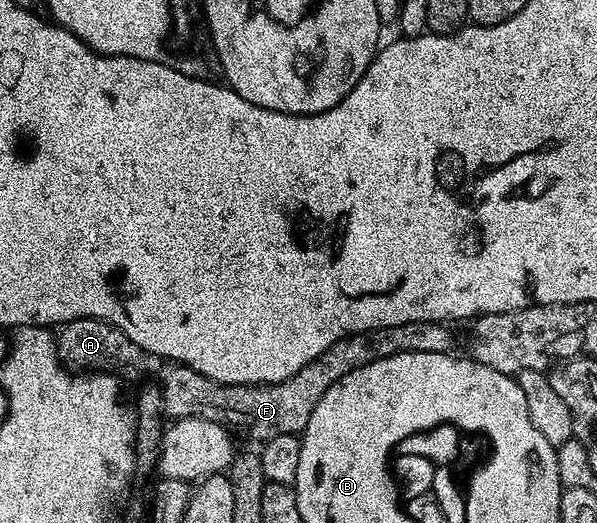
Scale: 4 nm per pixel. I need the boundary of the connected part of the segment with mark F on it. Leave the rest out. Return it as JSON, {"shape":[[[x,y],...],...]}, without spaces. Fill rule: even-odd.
{"shape":[[[412,321],[408,325],[392,325],[373,334],[349,335],[336,341],[320,357],[316,357],[300,373],[288,377],[279,383],[259,383],[256,387],[248,385],[228,385],[217,383],[204,377],[196,369],[181,365],[166,365],[156,377],[161,387],[163,409],[171,420],[176,419],[211,419],[220,423],[231,432],[243,431],[250,439],[265,441],[281,435],[301,436],[308,425],[312,409],[336,385],[340,377],[368,365],[370,360],[392,357],[396,353],[447,353],[454,343],[454,335],[445,322],[425,323]]]}

